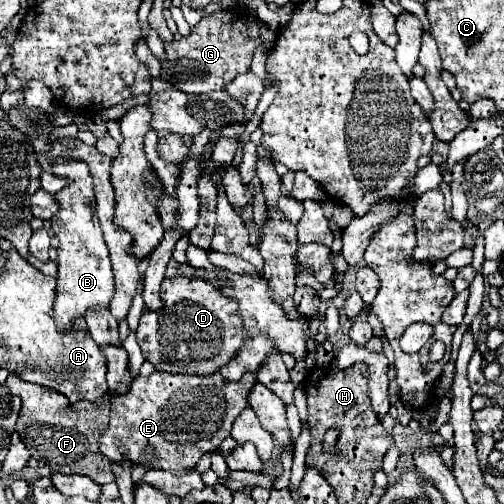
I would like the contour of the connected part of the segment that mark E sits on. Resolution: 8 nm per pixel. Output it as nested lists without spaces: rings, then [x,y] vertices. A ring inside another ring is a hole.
[[[154,372],[148,378],[138,376],[126,394],[112,398],[110,422],[100,436],[100,452],[114,462],[128,458],[132,464],[148,464],[168,472],[190,472],[200,456],[218,450],[220,442],[230,436],[234,420],[248,406],[248,394],[254,384],[256,376],[252,372],[246,372],[238,382],[226,380],[220,372],[210,376],[180,376],[166,372]]]

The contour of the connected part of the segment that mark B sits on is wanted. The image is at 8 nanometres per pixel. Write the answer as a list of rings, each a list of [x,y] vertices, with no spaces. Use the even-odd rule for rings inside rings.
[[[56,158],[52,164],[54,176],[70,180],[70,184],[54,194],[60,210],[50,220],[52,230],[58,238],[58,278],[56,278],[56,300],[54,320],[58,326],[68,326],[74,318],[84,316],[92,304],[108,306],[114,294],[114,274],[108,258],[108,248],[102,238],[100,222],[96,216],[96,198],[92,196],[92,176],[88,166],[80,160]],[[70,188],[70,190],[68,190]]]

